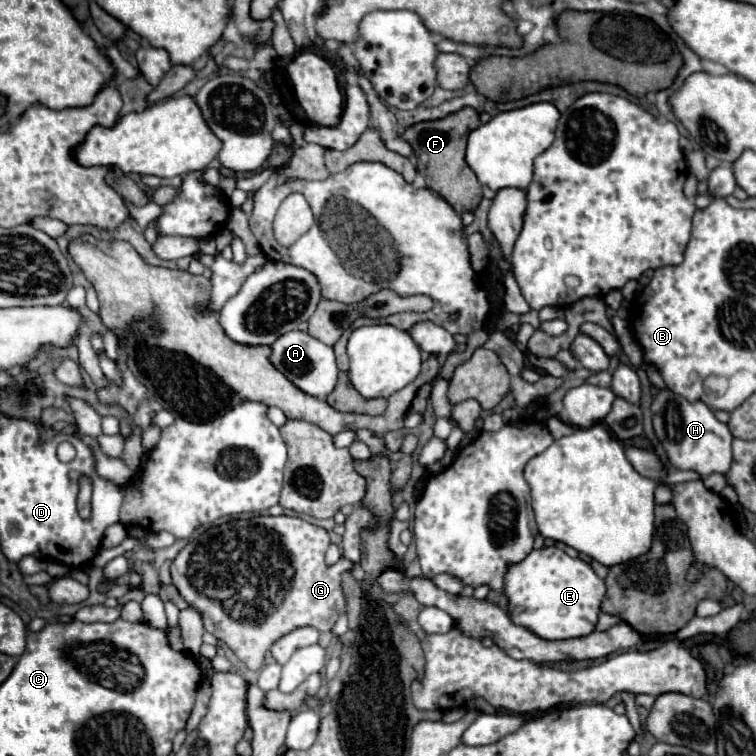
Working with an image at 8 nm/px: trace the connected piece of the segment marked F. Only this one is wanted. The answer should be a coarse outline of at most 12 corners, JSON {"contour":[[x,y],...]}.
{"contour":[[478,111],[416,123],[402,135],[418,171],[458,213],[482,185],[464,161]]}

